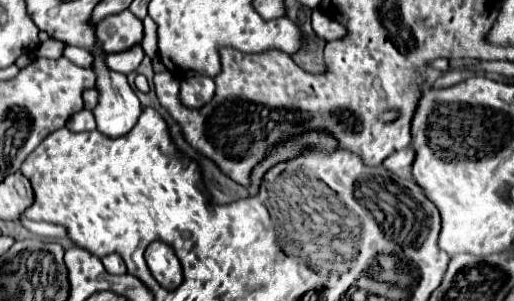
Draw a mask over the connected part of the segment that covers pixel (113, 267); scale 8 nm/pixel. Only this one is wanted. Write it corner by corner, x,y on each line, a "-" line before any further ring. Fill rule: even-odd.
114,253
106,255
106,257
102,257
102,263
108,273
126,273
126,265
120,259
120,255
114,255

